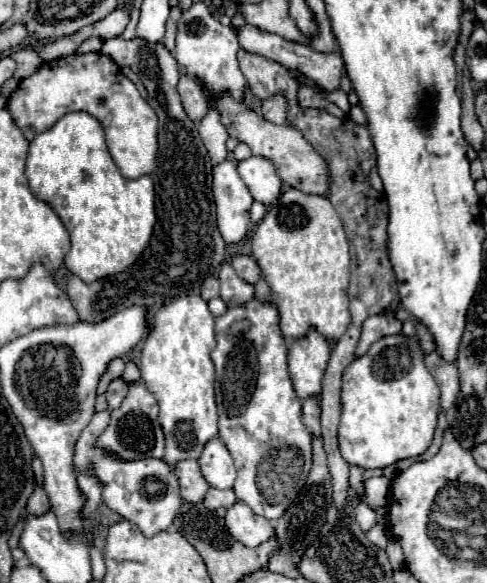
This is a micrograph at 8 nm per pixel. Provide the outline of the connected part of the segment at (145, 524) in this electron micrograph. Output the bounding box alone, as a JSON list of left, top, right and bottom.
[73,377,181,537]

